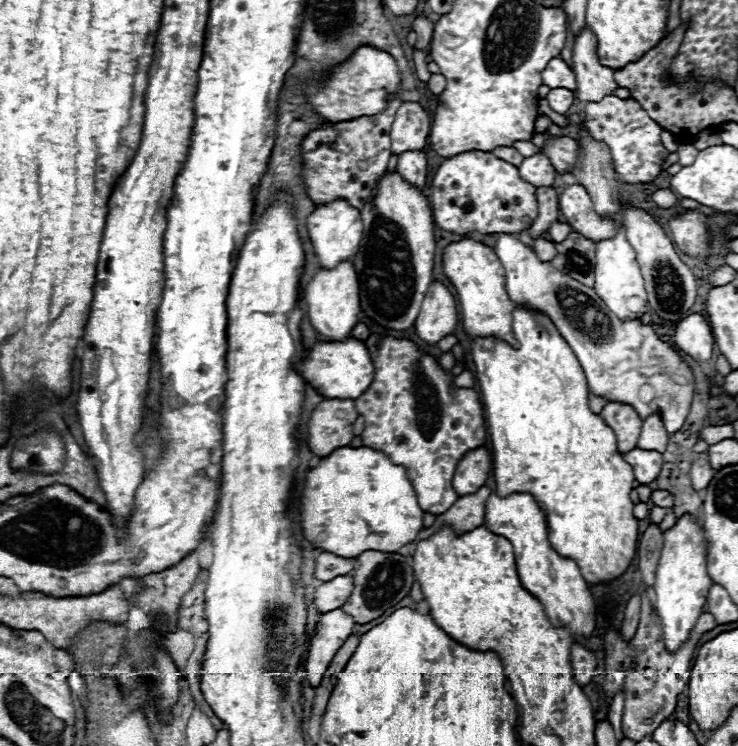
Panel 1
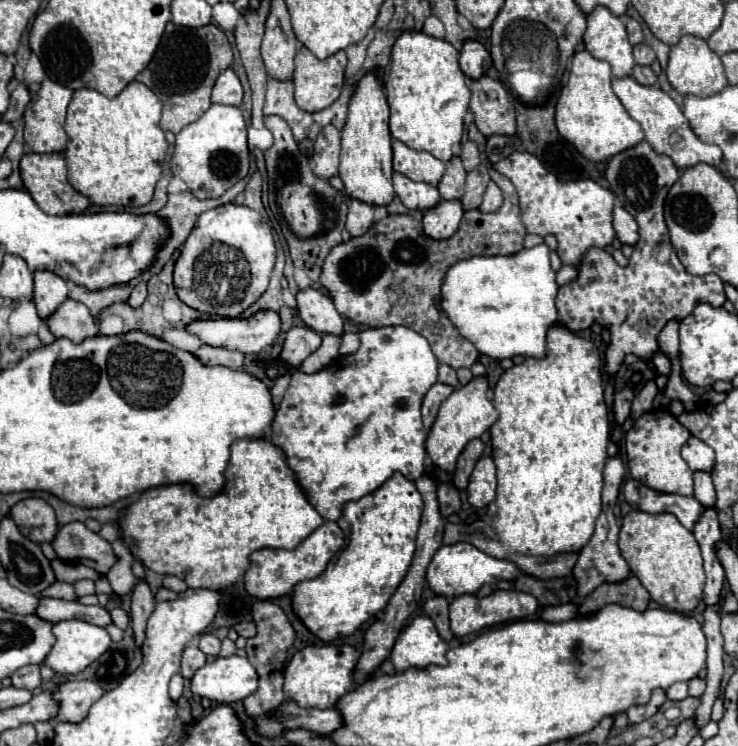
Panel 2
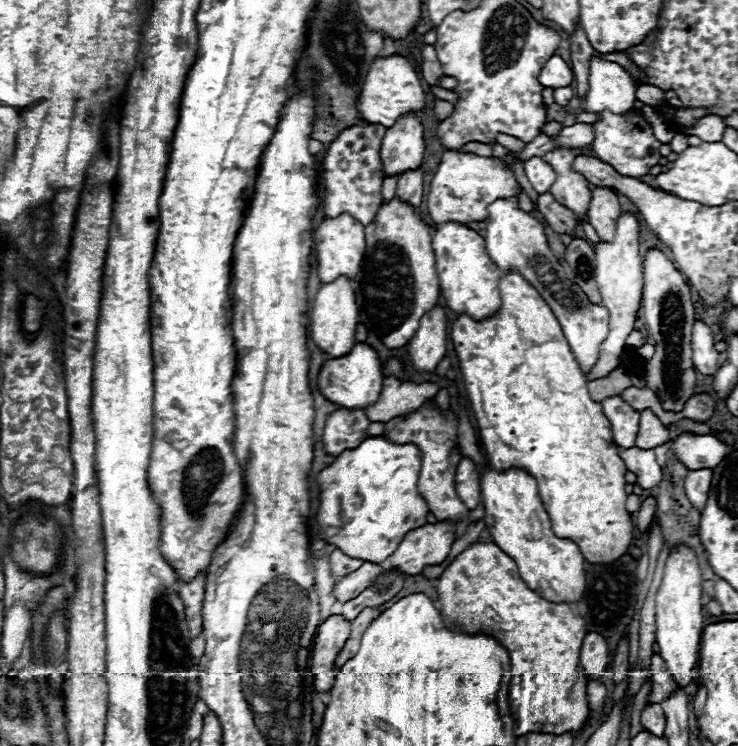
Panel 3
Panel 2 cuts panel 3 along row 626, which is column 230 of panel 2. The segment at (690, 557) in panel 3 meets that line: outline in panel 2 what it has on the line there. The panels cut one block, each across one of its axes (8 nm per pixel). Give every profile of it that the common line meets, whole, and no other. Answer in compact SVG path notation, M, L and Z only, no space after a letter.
M228 656L206 662L206 666L198 668L190 680L192 694L208 698L220 704L232 704L244 700L258 688L256 668L248 662L248 658Z

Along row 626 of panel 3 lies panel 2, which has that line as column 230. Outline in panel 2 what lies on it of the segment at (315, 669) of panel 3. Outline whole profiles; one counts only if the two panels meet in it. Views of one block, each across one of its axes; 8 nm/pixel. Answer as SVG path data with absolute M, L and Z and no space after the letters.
M260 310L252 314L250 318L216 318L216 320L204 320L198 318L186 326L186 330L194 336L198 336L204 344L208 346L220 346L226 350L240 350L244 354L252 352L262 352L264 348L272 346L282 330L282 320L280 314L274 310Z

